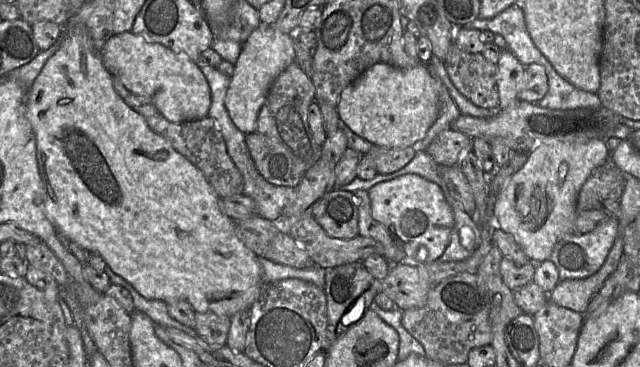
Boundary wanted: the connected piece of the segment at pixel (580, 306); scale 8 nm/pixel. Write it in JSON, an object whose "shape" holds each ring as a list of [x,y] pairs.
{"shape":[[[618,224],[618,235],[601,268],[584,279],[561,280],[548,294],[548,301],[584,314],[605,280],[616,270],[623,255],[623,227]]]}

